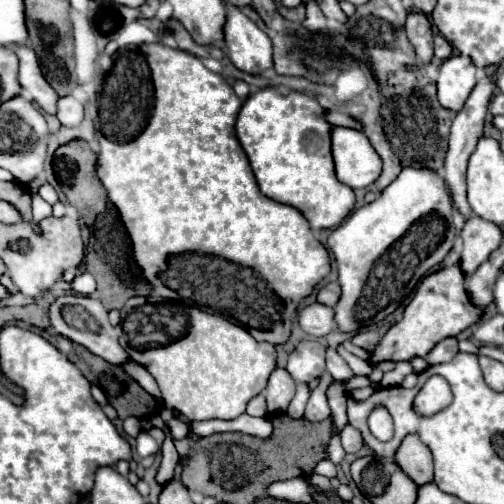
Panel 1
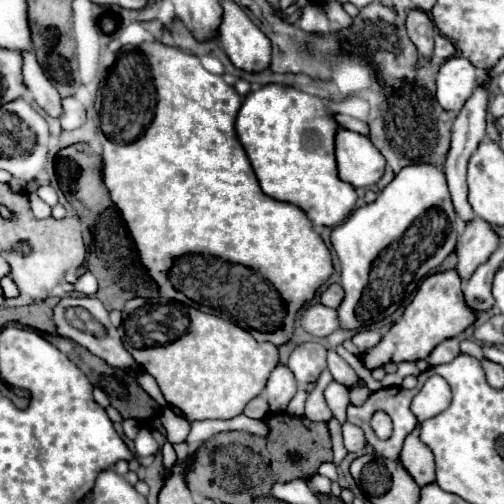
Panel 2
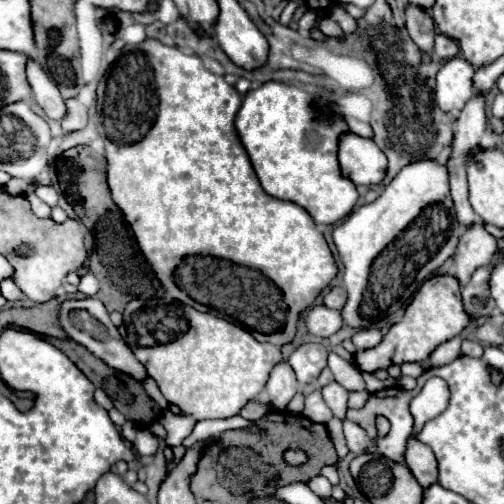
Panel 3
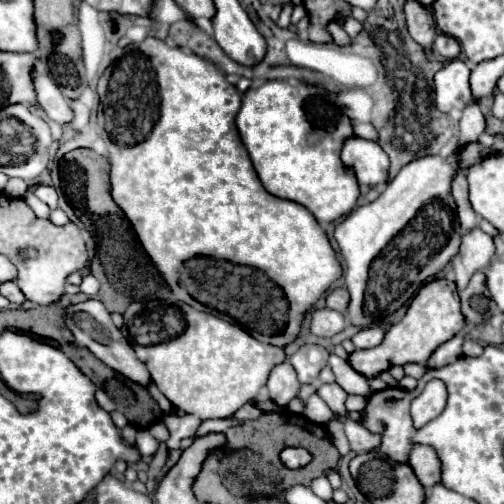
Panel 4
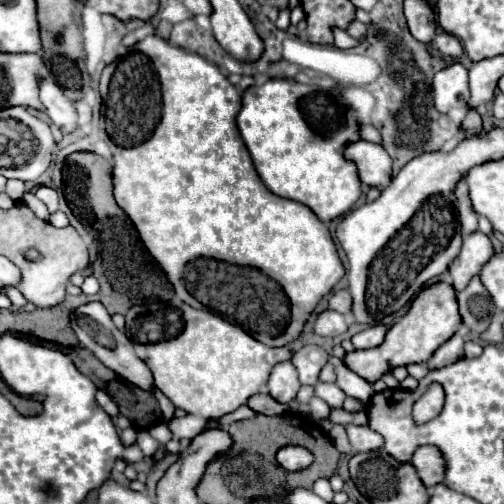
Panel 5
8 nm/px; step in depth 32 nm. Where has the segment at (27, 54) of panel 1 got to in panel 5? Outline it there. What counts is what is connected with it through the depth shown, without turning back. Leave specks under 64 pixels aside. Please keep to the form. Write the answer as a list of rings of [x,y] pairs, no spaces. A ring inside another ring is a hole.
[[[42,80],[40,84],[40,100],[46,106],[48,118],[64,132],[70,134],[76,130],[76,120],[78,112],[74,108],[74,102],[70,102],[64,92],[52,82],[52,80]]]

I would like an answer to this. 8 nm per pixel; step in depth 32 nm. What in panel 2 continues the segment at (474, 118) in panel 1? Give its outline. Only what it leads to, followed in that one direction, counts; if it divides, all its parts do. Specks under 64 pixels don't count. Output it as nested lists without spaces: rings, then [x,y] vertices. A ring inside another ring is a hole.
[[[476,86],[472,98],[468,98],[468,102],[464,104],[464,108],[462,108],[460,114],[456,116],[454,126],[452,126],[452,144],[450,144],[450,152],[448,152],[446,164],[444,164],[444,172],[446,172],[446,178],[448,178],[448,188],[450,188],[450,194],[452,194],[452,202],[454,202],[456,214],[458,214],[464,222],[470,222],[470,220],[476,218],[472,206],[468,204],[466,164],[468,164],[472,152],[476,152],[478,144],[492,141],[486,133],[486,104],[488,104],[488,94],[490,94],[490,90],[488,90],[486,86]]]

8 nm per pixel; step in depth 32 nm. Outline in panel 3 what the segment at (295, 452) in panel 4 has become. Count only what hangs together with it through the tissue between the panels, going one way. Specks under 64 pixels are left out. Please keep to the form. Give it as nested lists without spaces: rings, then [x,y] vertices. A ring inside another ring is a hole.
[[[288,450],[288,452],[284,452],[284,460],[290,466],[300,466],[300,464],[308,462],[308,454],[302,450]]]

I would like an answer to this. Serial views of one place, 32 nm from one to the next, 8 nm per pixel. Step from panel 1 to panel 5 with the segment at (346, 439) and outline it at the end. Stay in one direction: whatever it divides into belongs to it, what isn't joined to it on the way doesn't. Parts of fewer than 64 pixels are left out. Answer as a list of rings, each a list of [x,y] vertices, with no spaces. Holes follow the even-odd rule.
[[[346,426],[346,432],[354,452],[372,452],[384,446],[384,438],[368,426]]]

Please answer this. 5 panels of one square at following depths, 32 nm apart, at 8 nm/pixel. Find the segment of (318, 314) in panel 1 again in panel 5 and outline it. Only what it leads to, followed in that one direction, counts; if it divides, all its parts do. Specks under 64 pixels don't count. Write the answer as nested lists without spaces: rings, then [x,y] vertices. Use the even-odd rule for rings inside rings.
[[[326,310],[320,316],[316,316],[316,334],[320,336],[340,336],[348,330],[350,320],[334,310]]]

